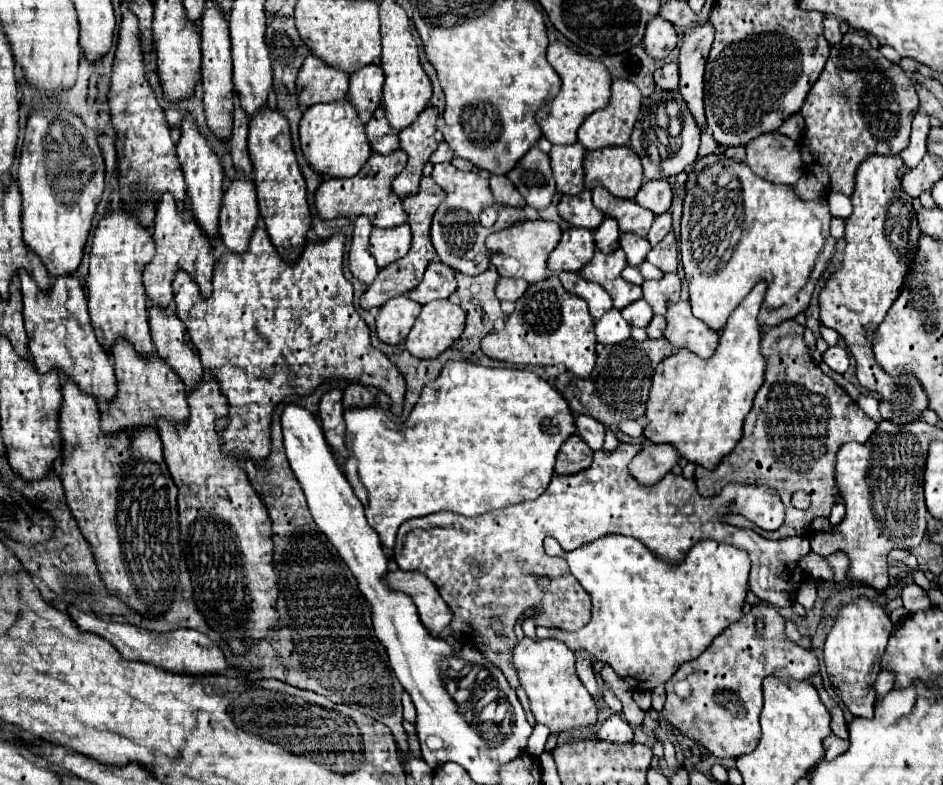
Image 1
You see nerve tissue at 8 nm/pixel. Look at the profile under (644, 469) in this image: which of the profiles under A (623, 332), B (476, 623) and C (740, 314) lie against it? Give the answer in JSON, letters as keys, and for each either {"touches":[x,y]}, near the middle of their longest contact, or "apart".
{"A":"apart","B":{"touches":[636,479]},"C":{"touches":[665,443]}}

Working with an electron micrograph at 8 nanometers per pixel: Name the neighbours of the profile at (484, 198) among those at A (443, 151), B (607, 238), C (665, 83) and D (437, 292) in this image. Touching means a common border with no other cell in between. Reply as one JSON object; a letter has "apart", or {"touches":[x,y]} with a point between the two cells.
{"A":{"touches":[443,162]},"B":"apart","C":"apart","D":{"touches":[446,264]}}

